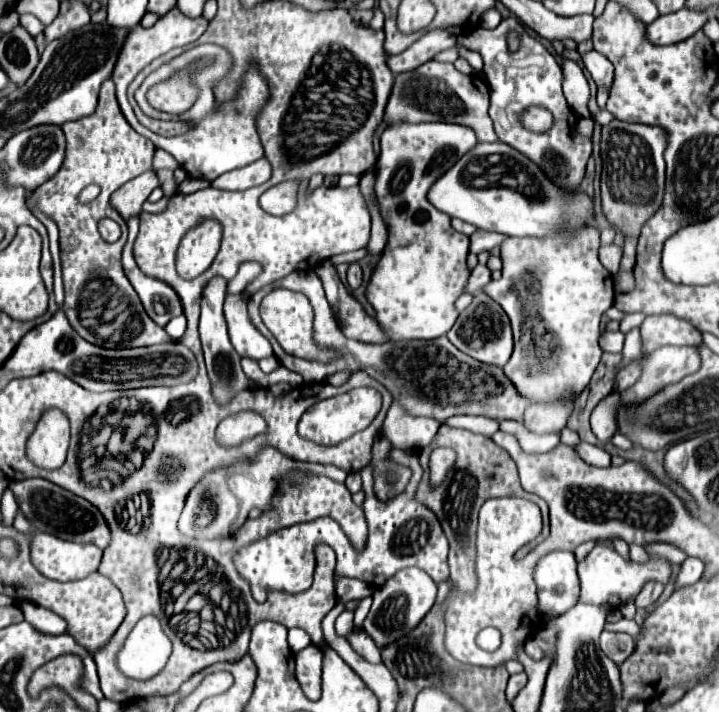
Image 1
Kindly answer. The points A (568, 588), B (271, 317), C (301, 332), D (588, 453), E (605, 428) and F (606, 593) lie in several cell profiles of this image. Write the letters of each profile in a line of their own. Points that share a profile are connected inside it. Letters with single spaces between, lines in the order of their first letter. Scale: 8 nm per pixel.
A
B C
D
E
F

